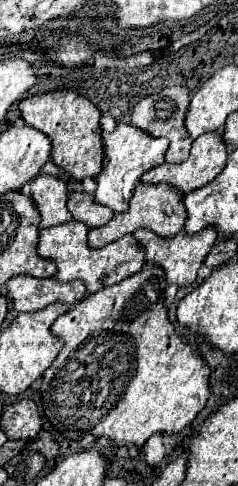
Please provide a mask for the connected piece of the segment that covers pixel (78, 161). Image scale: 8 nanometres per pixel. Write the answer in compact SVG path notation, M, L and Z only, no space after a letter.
M53 90L45 94L35 94L19 104L23 120L41 130L51 138L53 144L53 162L61 168L65 168L73 178L83 180L87 176L97 176L103 168L105 148L101 142L101 112L99 108L85 96L73 92L73 90Z

